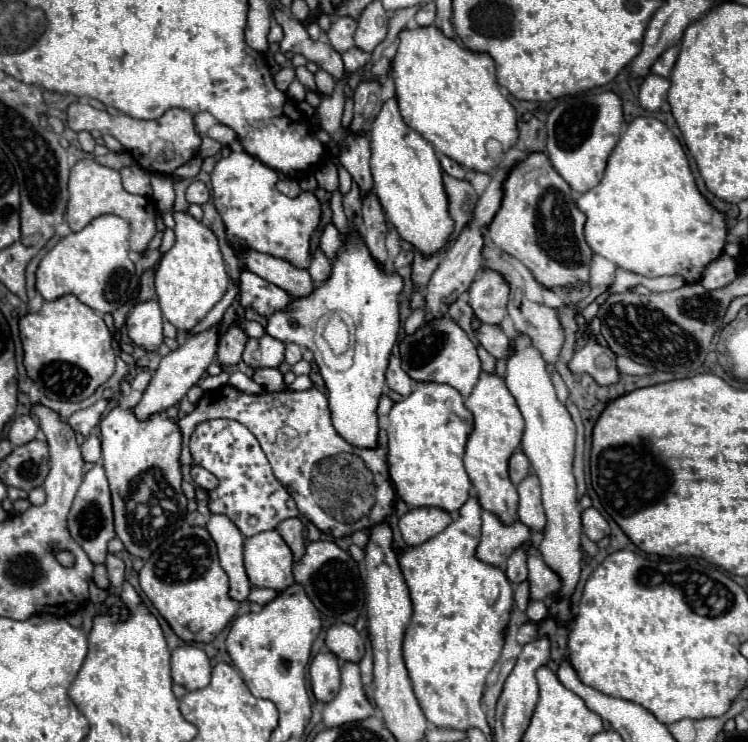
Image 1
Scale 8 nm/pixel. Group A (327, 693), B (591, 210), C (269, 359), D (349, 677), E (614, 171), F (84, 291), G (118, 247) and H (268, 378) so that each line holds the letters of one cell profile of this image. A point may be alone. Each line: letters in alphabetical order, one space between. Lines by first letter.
A
B E
C
D
F G
H

